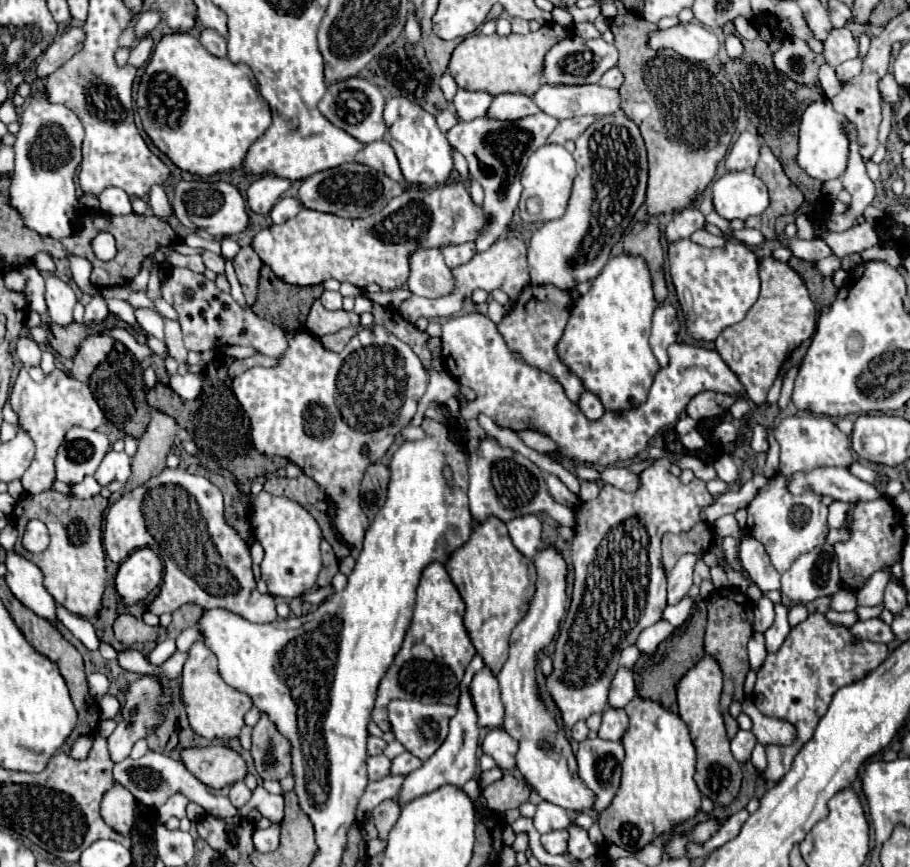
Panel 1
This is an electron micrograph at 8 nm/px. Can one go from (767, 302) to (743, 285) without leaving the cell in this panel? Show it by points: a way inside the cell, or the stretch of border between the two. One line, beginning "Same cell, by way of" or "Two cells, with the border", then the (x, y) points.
Two cells, with the border (715, 341), (725, 328), (743, 320), (747, 312), (757, 301), (760, 294), (759, 260)

